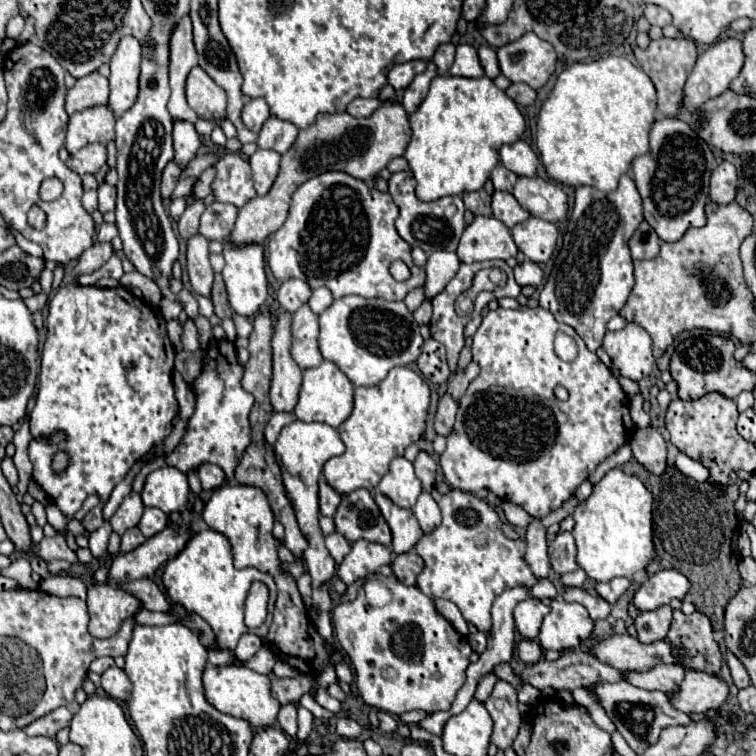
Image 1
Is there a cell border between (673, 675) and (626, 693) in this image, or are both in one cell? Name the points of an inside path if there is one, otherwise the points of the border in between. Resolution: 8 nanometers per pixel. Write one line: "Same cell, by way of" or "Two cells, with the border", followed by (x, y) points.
Two cells, with the border (627, 680), (638, 688), (660, 691), (669, 697)

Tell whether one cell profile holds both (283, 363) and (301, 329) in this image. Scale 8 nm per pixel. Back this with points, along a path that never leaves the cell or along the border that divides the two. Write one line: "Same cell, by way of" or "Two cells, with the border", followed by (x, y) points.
Two cells, with the border (291, 315), (292, 345), (290, 348), (290, 352), (292, 358), (294, 359), (294, 362), (296, 362), (296, 364), (298, 364), (298, 366), (303, 371)

